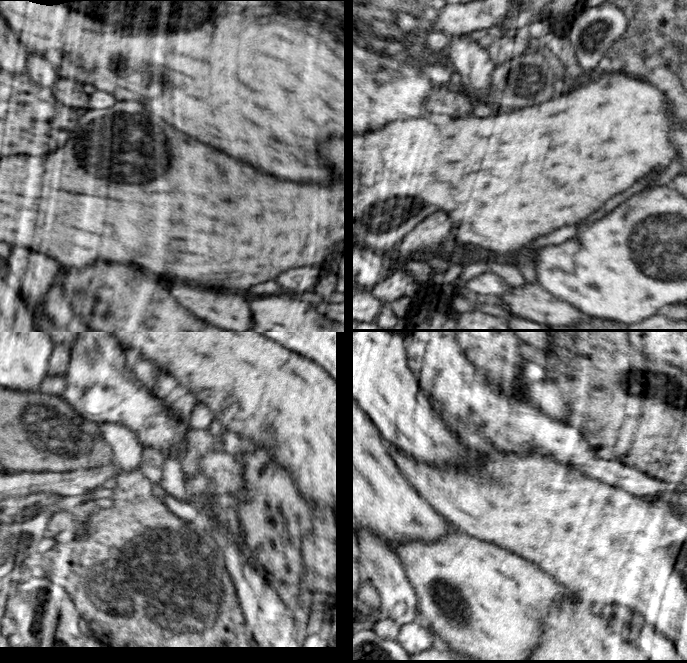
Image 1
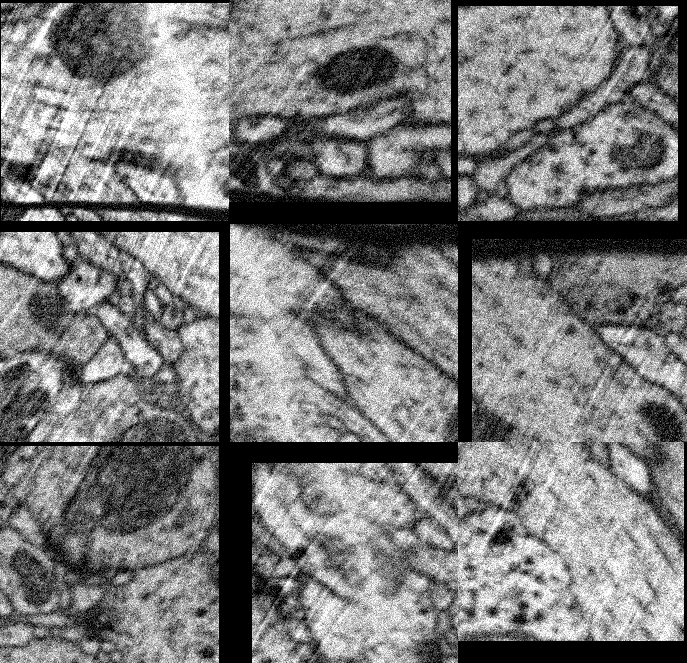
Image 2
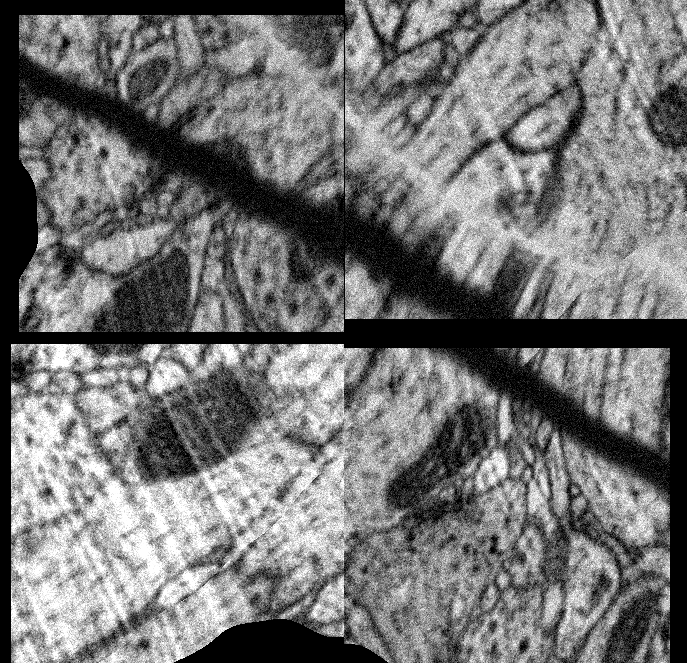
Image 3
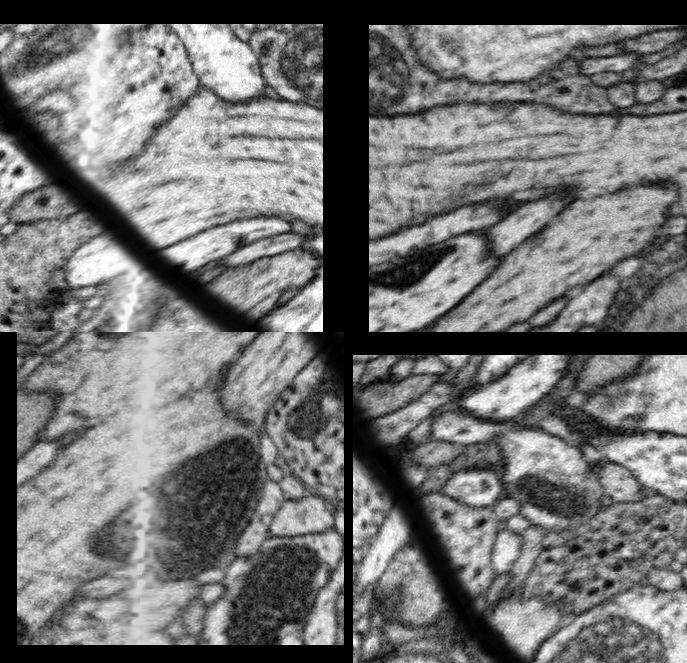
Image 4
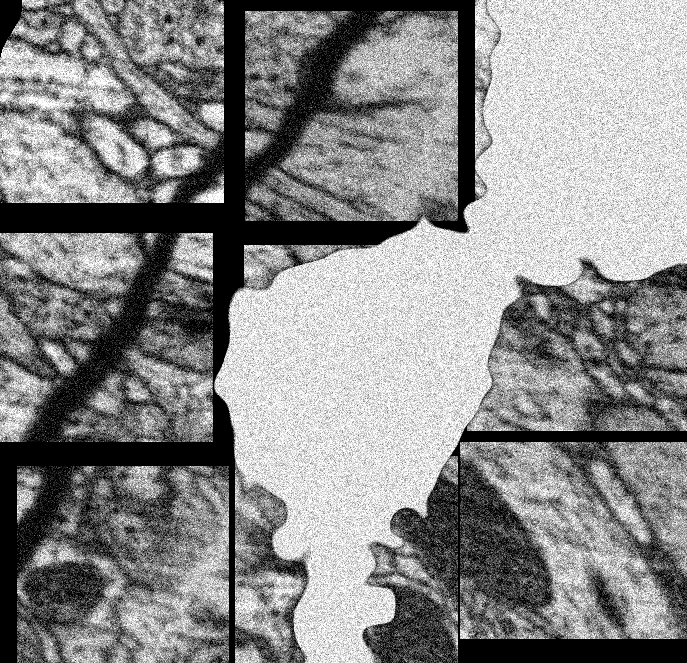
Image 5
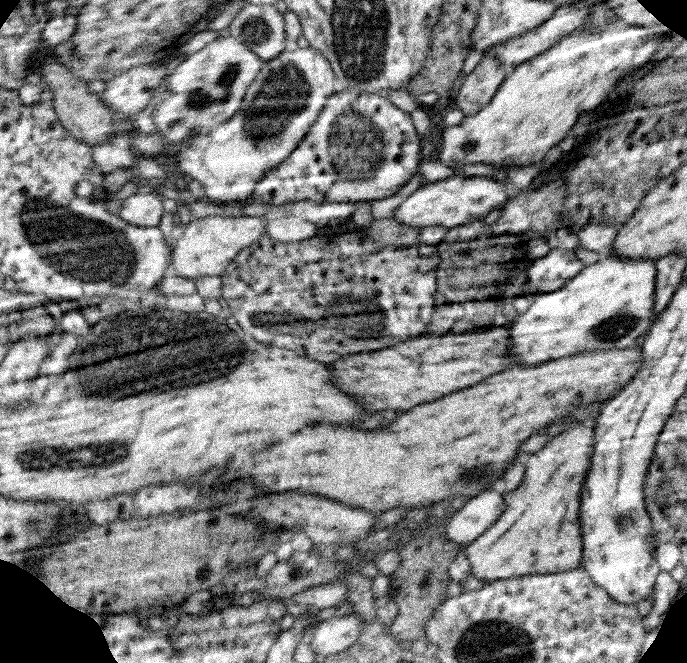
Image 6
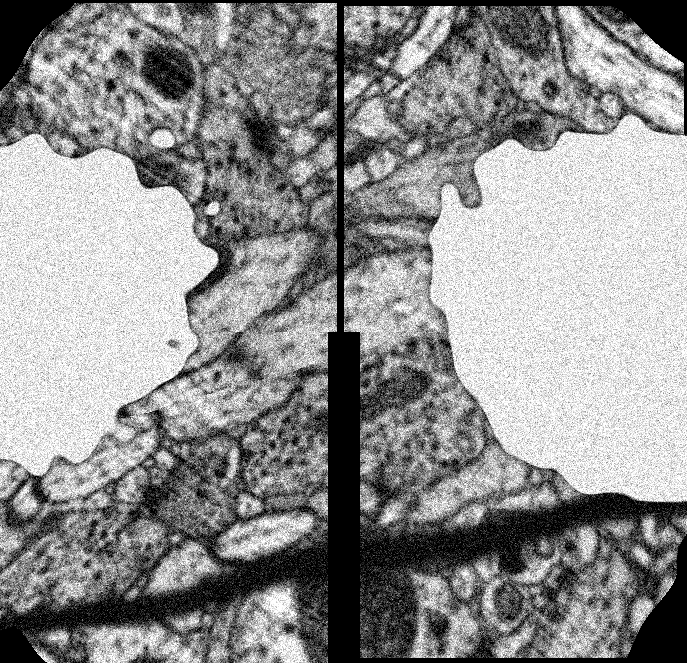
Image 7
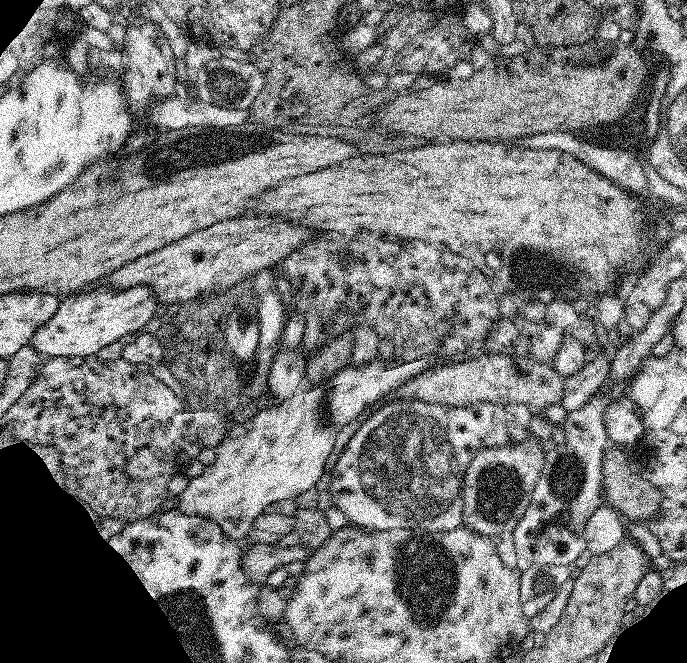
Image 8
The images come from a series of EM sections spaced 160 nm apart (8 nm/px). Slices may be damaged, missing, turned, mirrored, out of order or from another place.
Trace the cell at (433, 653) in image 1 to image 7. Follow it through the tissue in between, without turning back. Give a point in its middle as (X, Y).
(504, 466)

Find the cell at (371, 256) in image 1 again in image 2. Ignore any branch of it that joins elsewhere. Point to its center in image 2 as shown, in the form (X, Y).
(334, 158)

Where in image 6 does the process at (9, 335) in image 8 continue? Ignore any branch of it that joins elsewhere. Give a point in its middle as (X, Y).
(619, 555)

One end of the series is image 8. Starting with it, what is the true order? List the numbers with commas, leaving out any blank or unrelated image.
8, 7, 6, 5, 4, 3, 2, 1

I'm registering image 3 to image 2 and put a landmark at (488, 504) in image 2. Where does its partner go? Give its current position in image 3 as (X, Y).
(127, 467)

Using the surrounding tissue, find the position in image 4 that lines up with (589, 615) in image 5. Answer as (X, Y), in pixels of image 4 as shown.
(58, 549)

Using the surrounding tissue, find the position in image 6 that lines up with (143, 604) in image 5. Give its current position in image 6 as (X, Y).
(318, 69)

